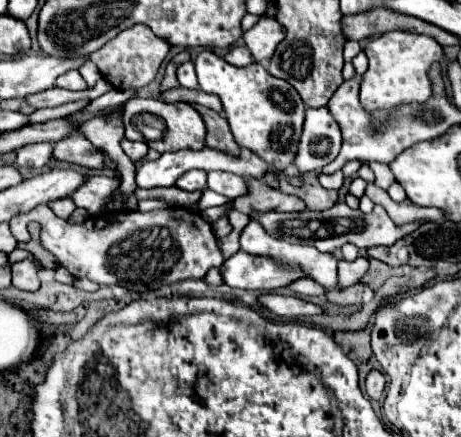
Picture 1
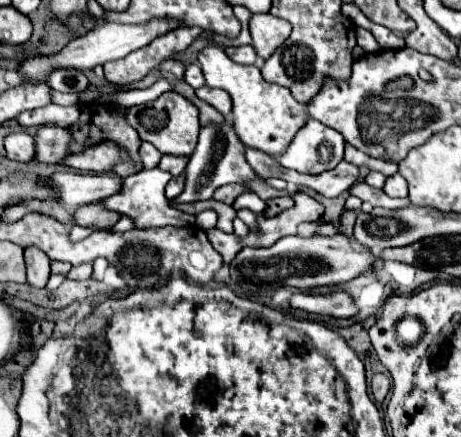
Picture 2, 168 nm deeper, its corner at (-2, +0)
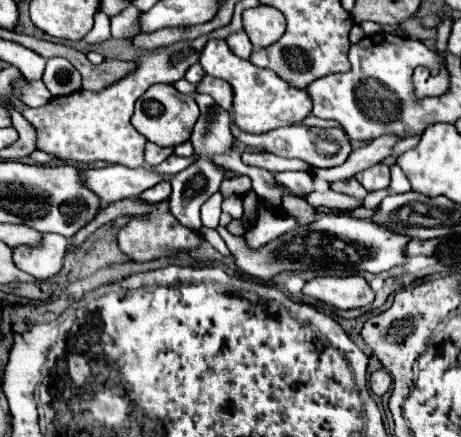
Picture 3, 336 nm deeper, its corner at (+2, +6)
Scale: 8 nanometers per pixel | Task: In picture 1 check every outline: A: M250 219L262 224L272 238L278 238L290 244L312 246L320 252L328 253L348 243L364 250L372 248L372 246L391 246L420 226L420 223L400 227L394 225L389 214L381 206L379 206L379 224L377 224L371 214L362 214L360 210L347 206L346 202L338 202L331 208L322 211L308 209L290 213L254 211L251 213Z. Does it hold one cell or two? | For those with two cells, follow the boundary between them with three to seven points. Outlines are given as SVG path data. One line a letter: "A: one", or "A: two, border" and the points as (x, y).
A: one

